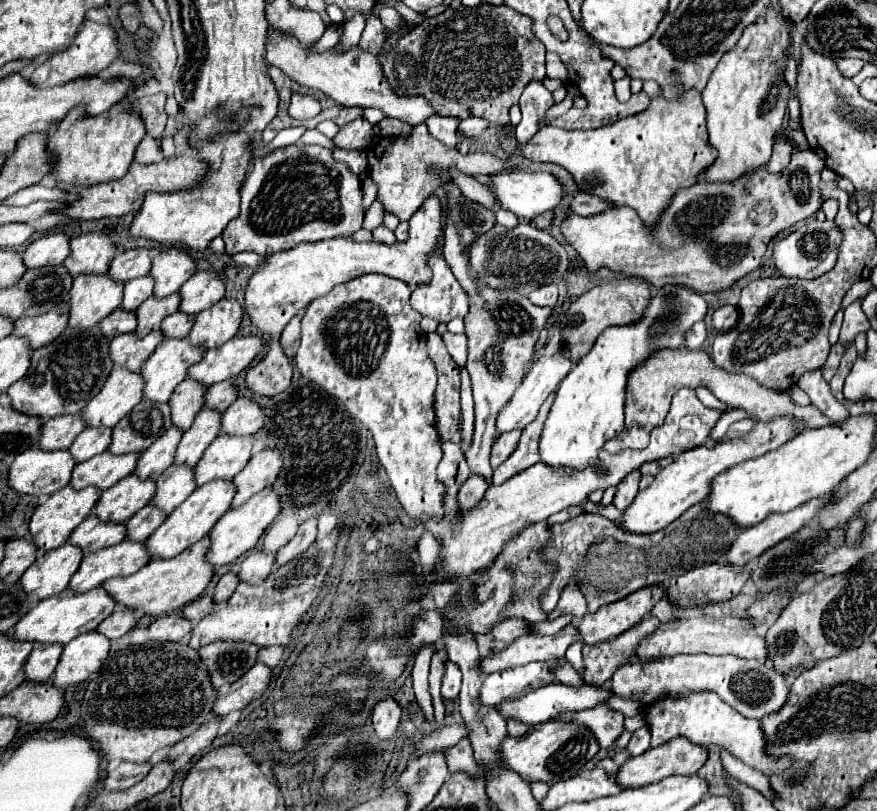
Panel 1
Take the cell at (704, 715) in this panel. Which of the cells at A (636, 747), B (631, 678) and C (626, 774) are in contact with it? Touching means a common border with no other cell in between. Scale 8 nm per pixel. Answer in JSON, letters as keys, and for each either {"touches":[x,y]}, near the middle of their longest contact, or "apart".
{"A":{"touches":[650,736]},"B":{"touches":[705,690]},"C":{"touches":[681,737]}}

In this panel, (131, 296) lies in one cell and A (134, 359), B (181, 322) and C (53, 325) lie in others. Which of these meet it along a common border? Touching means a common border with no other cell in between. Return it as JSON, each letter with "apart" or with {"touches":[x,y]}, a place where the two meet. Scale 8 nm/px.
{"A":"apart","B":"apart","C":"apart"}

